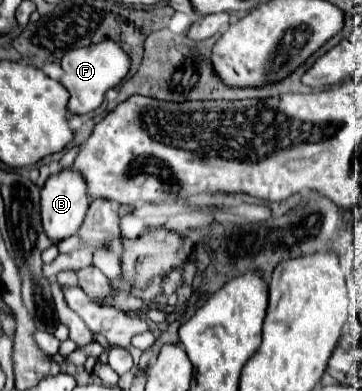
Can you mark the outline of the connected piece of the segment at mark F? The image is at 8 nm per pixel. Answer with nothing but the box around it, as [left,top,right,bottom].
[61,39,131,115]

